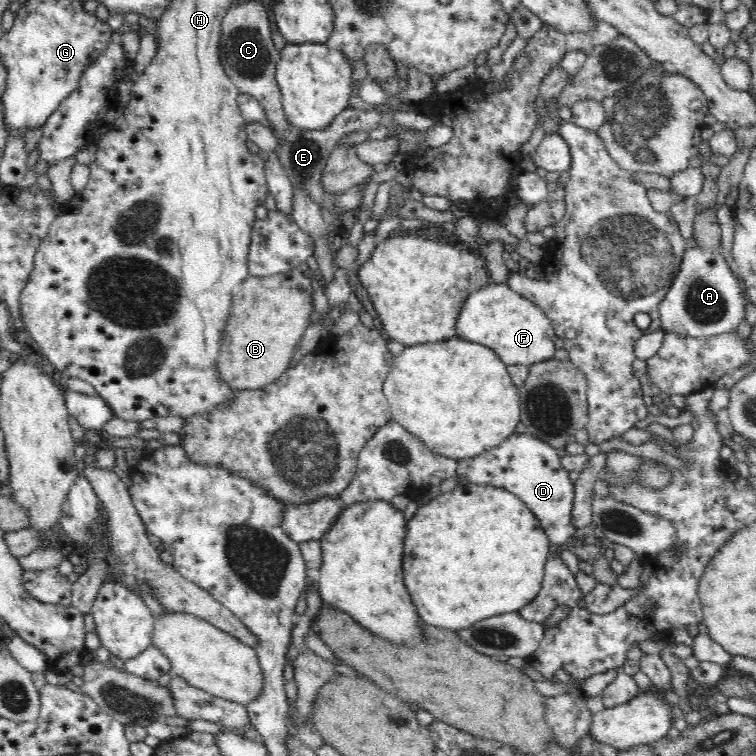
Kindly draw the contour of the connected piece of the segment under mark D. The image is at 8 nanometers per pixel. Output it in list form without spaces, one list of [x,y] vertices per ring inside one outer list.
[[[513,432],[500,444],[472,458],[457,461],[458,485],[492,485],[514,493],[540,521],[549,542],[557,549],[576,538],[577,528],[572,522],[574,486],[558,456],[558,449],[527,433]]]

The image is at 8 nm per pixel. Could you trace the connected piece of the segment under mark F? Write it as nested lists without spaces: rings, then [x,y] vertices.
[[[488,283],[480,290],[471,292],[462,305],[459,317],[455,324],[455,336],[459,339],[474,341],[475,343],[486,345],[500,357],[504,364],[531,364],[548,360],[554,356],[554,340],[557,339],[551,320],[546,313],[534,303],[531,303],[526,297],[514,292],[506,283],[494,284]]]

